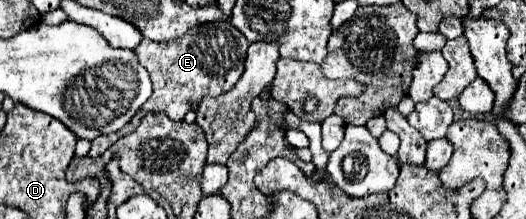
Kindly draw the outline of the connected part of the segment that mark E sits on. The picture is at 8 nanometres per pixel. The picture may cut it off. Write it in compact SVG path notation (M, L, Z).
M229 20L195 26L183 38L177 38L171 42L155 42L149 38L143 38L141 44L135 48L135 54L137 54L139 62L145 66L145 70L151 74L153 94L127 126L123 126L115 134L95 138L91 142L89 156L93 156L93 158L101 156L121 136L133 132L137 128L139 120L143 118L143 114L147 114L151 110L163 112L171 120L183 120L183 116L189 110L197 110L197 106L201 104L203 98L207 98L207 96L215 98L215 96L229 92L243 74L247 48L249 48L249 42L245 40L245 36L239 30L235 30L235 26Z

